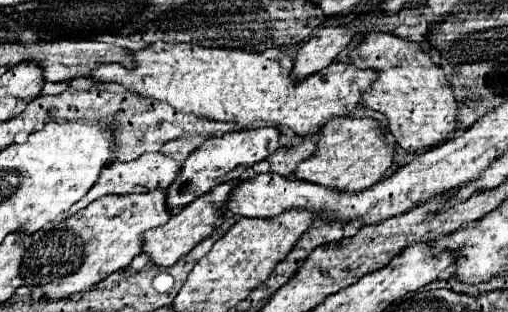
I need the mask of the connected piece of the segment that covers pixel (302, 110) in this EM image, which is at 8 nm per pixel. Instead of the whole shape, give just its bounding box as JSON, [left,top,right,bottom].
[92,41,376,137]

